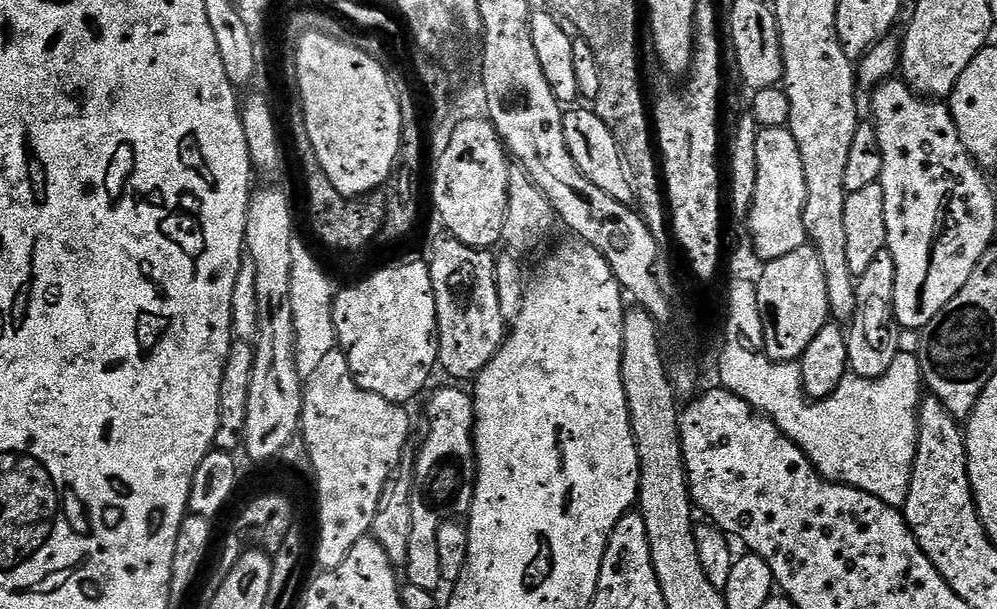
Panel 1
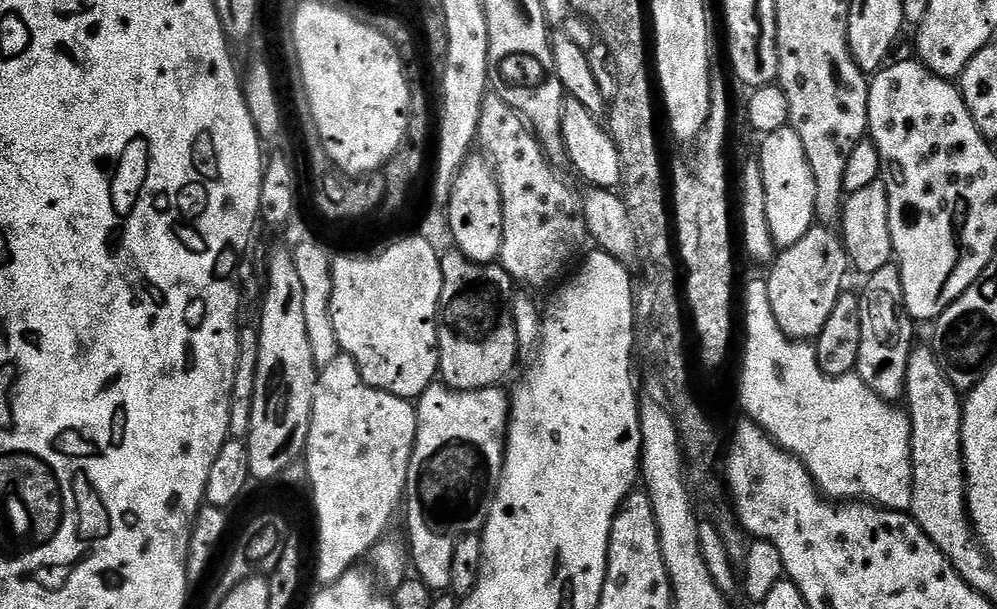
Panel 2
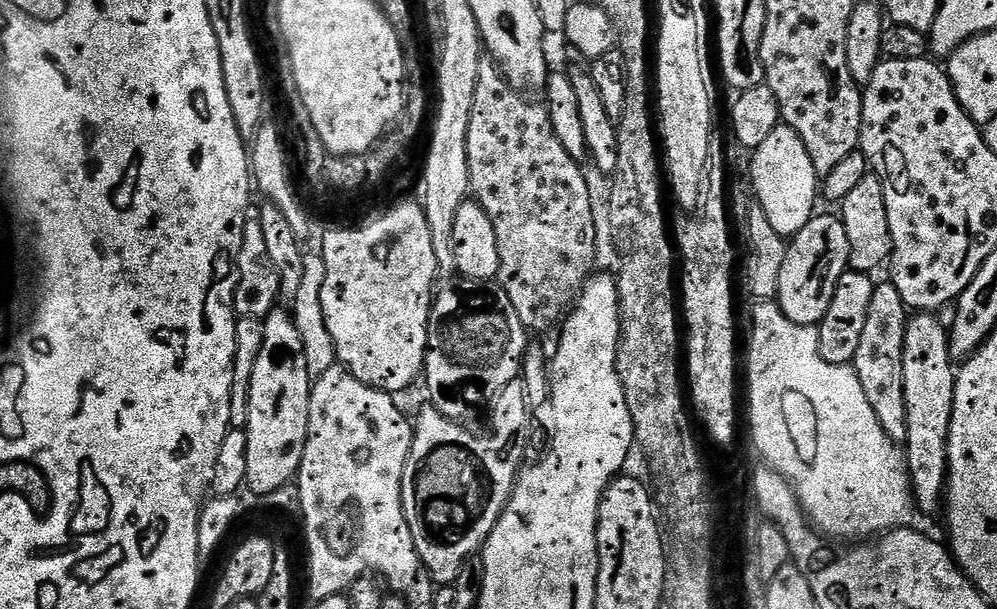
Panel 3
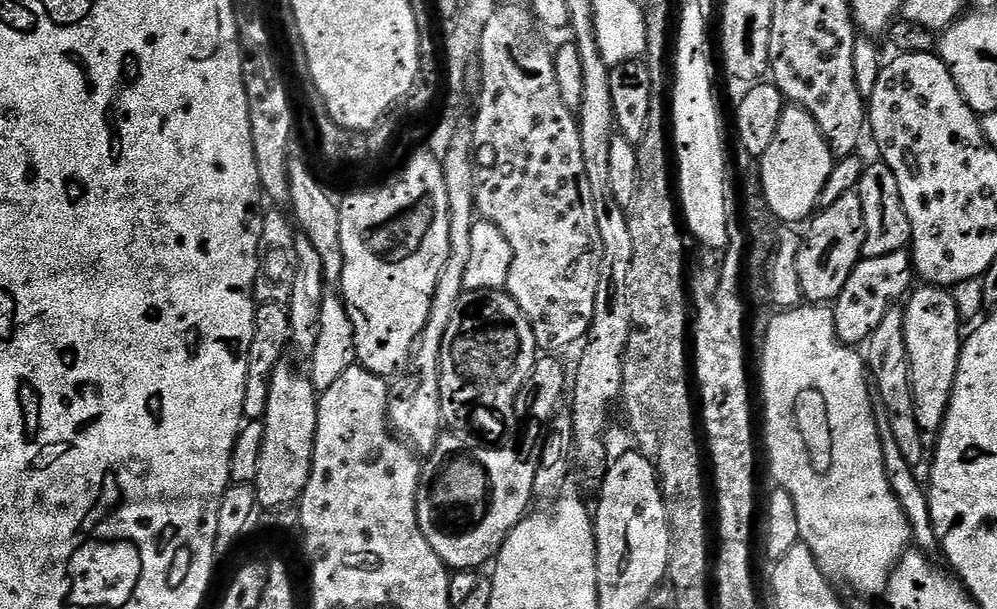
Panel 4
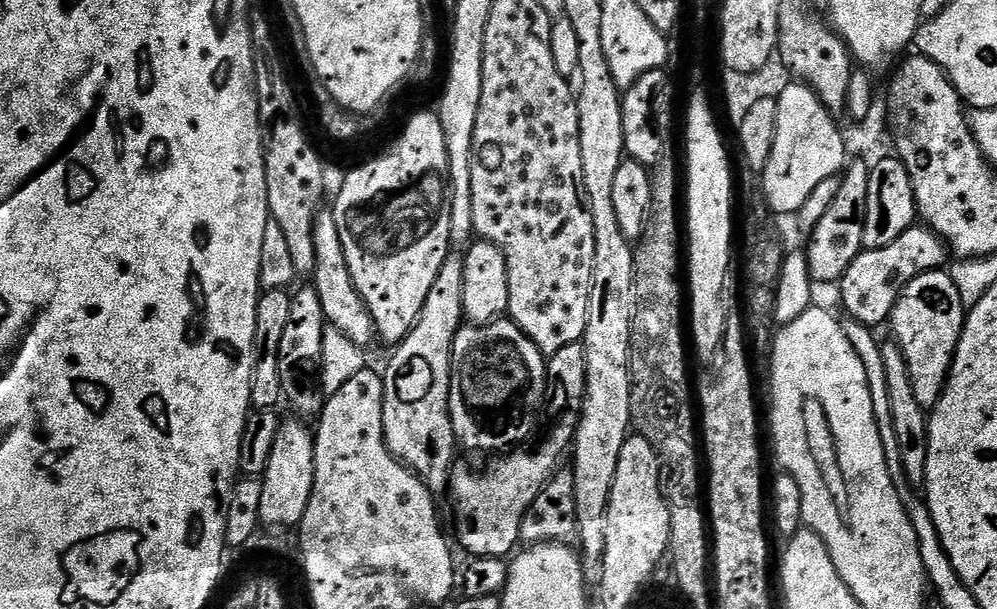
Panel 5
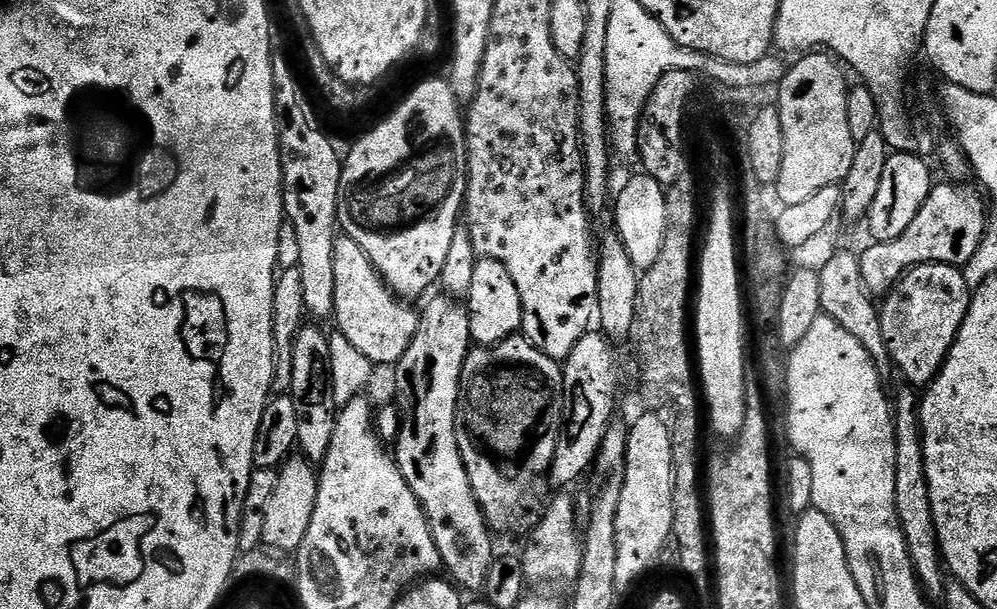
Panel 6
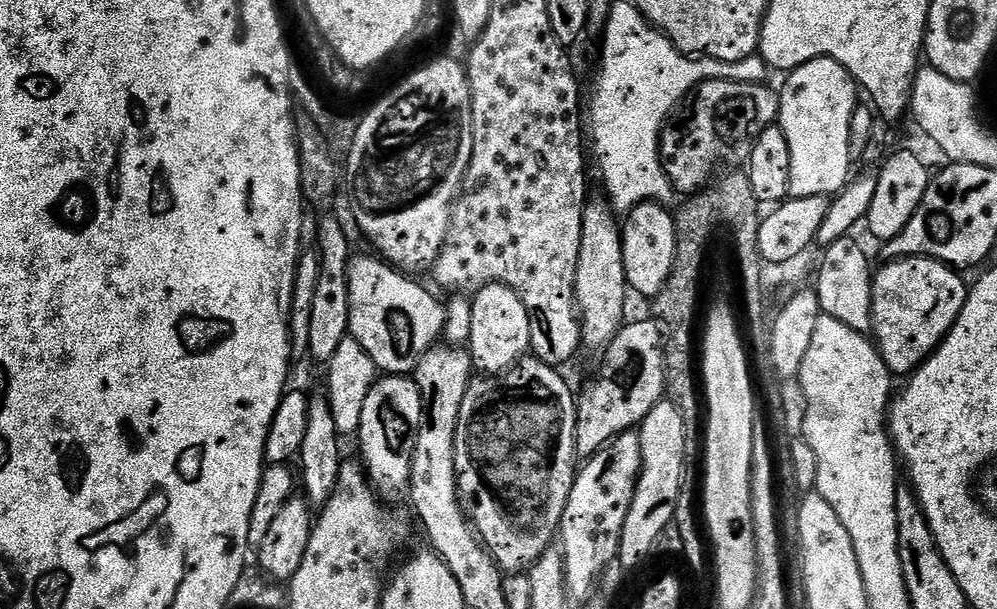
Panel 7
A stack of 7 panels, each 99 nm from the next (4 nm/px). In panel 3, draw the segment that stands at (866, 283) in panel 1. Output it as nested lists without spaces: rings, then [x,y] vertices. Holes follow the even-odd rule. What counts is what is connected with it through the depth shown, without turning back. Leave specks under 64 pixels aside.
[[[879,283],[866,320],[866,330],[862,332],[862,346],[858,346],[858,354],[854,361],[856,373],[866,390],[870,406],[874,406],[874,412],[878,414],[886,434],[897,442],[908,439],[904,347],[909,319],[910,309],[905,304],[902,294],[898,294],[895,284]]]

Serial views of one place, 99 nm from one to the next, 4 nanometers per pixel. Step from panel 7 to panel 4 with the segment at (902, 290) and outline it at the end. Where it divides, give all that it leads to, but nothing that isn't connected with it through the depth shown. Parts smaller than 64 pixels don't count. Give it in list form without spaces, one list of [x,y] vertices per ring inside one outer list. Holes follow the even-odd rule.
[[[939,286],[918,288],[907,297],[904,308],[904,329],[910,362],[914,414],[925,437],[932,438],[943,426],[950,406],[960,361],[962,325],[959,320],[958,306],[955,305],[955,298],[949,289]]]

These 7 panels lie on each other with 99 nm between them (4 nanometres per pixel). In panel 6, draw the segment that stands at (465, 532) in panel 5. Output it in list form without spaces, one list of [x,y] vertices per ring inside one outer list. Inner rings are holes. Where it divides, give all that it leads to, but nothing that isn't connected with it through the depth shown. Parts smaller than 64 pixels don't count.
[[[597,335],[583,336],[562,364],[564,398],[568,401],[570,419],[556,447],[550,473],[550,481],[556,490],[567,489],[567,484],[574,483],[588,467],[593,467],[603,436],[614,420],[612,411],[616,404],[612,395],[616,392],[616,372],[612,367],[616,364],[616,356],[612,353],[612,344],[603,335]]]

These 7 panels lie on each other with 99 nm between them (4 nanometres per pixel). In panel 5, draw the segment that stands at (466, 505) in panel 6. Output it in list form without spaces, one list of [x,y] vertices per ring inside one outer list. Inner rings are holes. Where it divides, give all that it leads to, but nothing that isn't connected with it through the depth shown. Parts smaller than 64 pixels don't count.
[[[449,262],[442,266],[434,286],[430,286],[430,294],[426,298],[426,306],[418,322],[407,338],[395,345],[392,361],[388,369],[383,369],[384,378],[384,441],[393,456],[401,464],[412,469],[423,480],[425,486],[434,494],[447,493],[450,488],[452,466],[457,459],[458,441],[448,413],[450,402],[450,386],[452,385],[452,347],[458,330],[465,323],[464,303],[464,266],[460,262]]]

